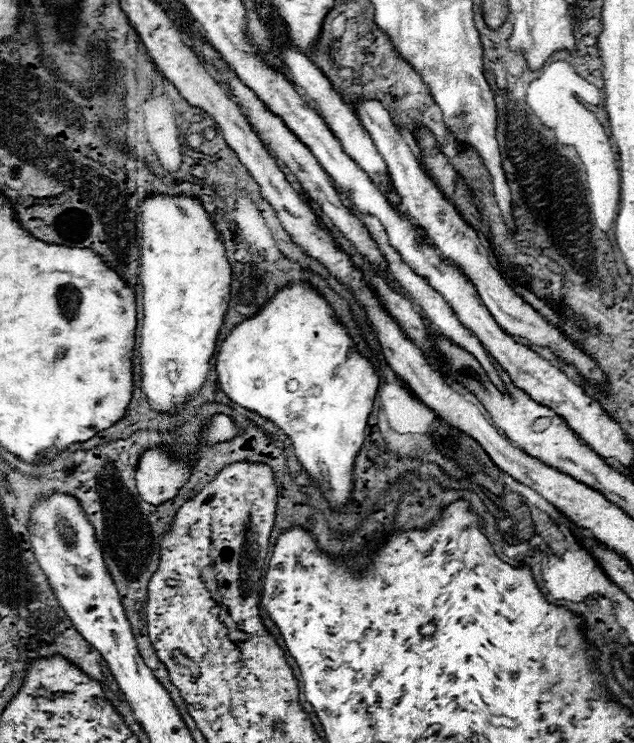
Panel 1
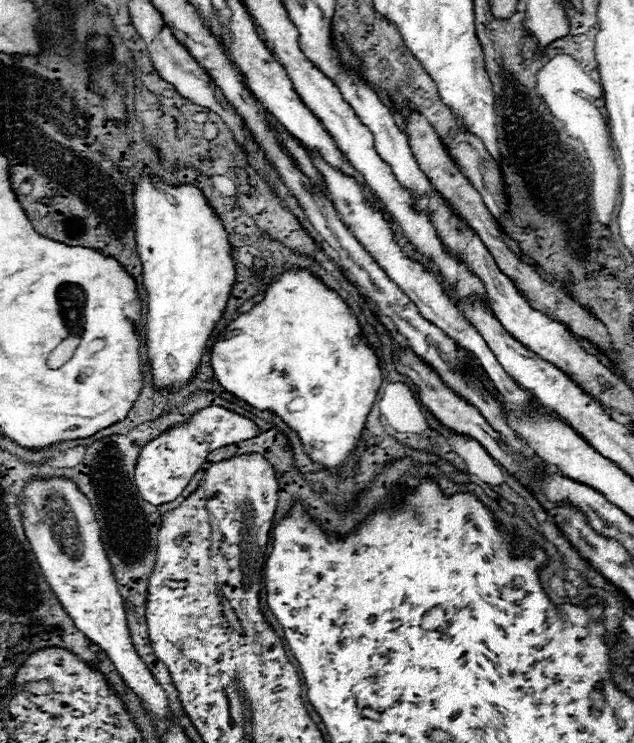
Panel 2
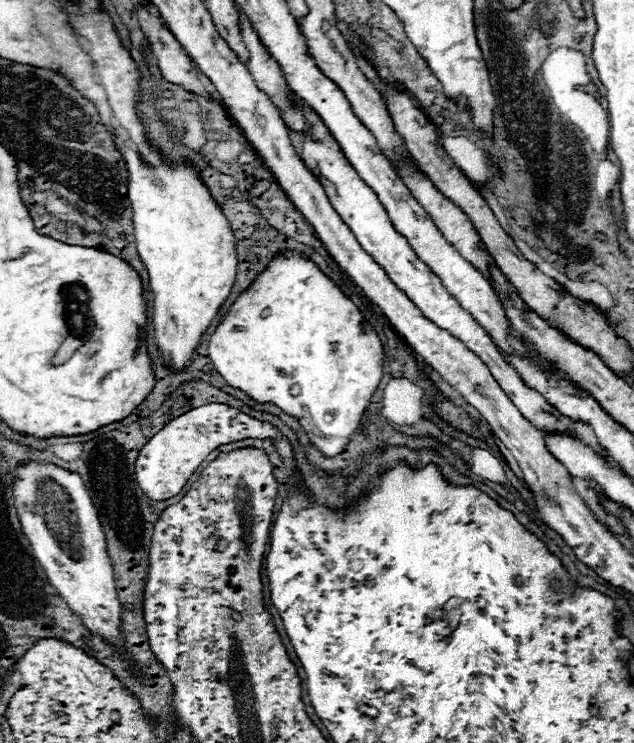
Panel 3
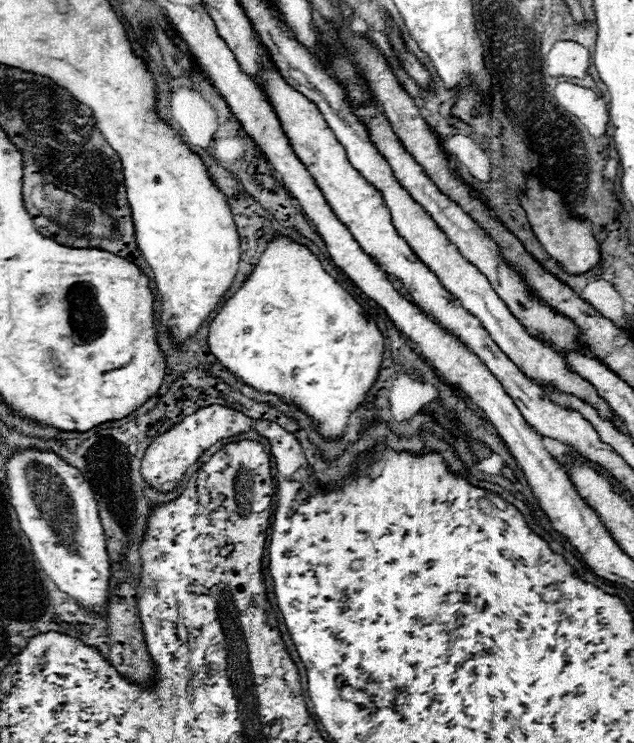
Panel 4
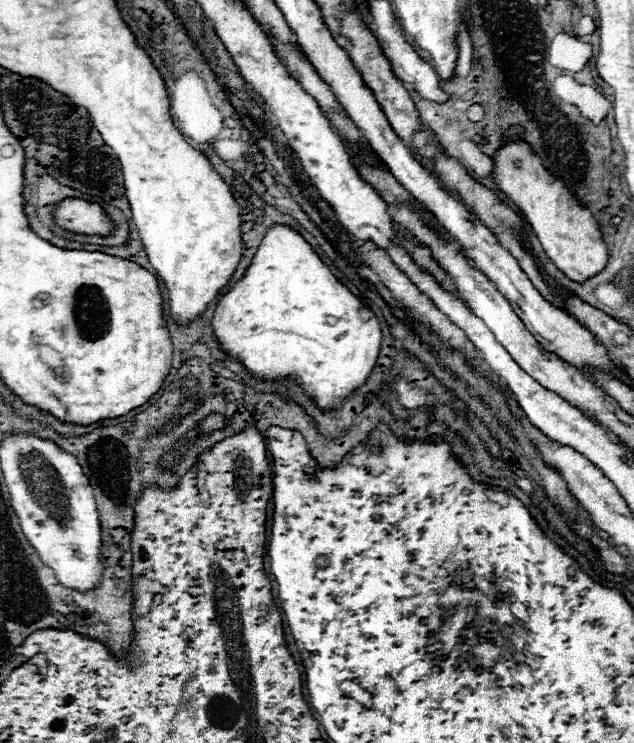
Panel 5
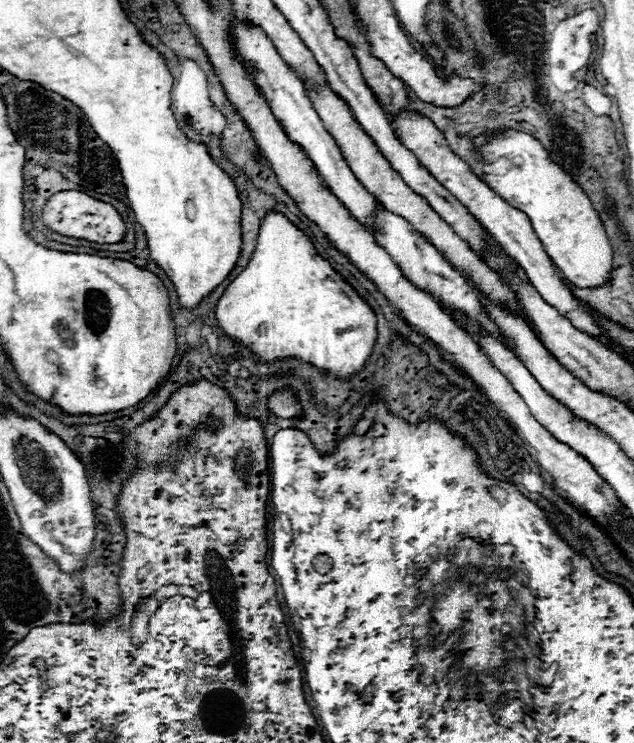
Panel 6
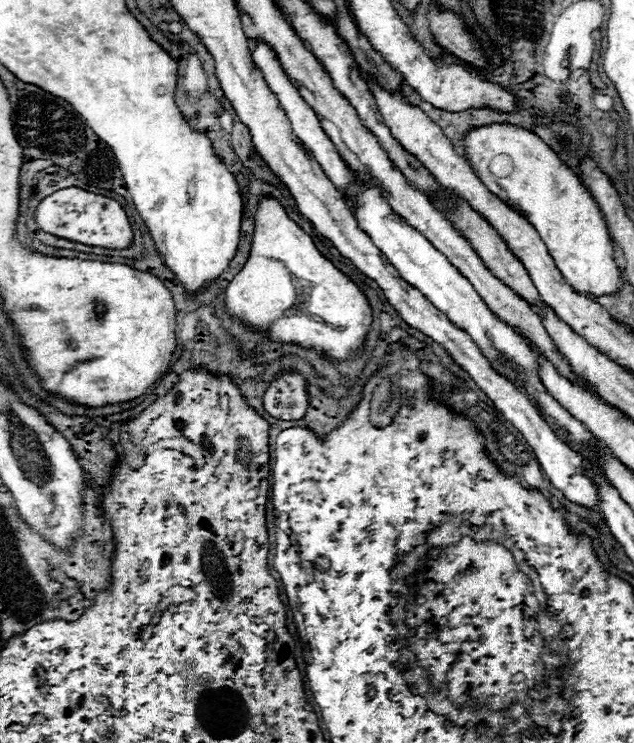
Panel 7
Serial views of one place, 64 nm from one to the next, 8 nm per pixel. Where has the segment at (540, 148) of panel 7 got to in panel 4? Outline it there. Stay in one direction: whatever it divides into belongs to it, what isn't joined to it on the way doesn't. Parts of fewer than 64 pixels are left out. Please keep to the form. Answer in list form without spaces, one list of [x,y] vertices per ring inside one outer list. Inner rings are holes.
[[[538,176],[526,178],[526,192],[524,192],[524,196],[520,196],[520,202],[522,202],[522,208],[526,210],[528,222],[534,230],[536,238],[540,240],[544,250],[552,258],[562,262],[568,272],[582,274],[598,264],[600,250],[598,250],[598,242],[592,236],[590,222],[570,216],[566,206],[562,204],[562,196],[558,192],[554,192],[552,188],[548,188],[546,184],[542,184],[538,180]]]

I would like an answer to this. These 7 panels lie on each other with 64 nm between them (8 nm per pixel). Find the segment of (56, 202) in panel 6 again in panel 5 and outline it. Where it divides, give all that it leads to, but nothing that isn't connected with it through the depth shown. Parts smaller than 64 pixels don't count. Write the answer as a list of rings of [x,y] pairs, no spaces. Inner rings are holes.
[[[66,198],[56,210],[56,220],[62,228],[80,234],[108,234],[114,230],[114,224],[104,214],[104,210],[98,204],[90,204],[86,200]]]

